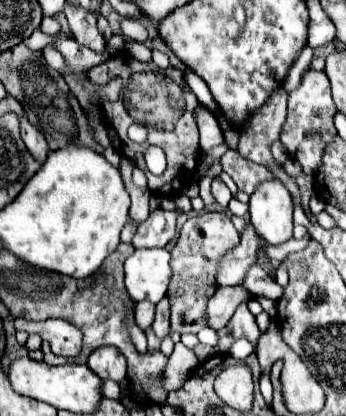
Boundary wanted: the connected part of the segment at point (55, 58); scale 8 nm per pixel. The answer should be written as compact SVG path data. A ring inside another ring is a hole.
M51 44L43 48L43 58L45 58L45 62L47 62L51 68L63 70L63 66L65 66L65 60L63 60L63 56L61 56L61 54L57 52L57 48L53 48Z

